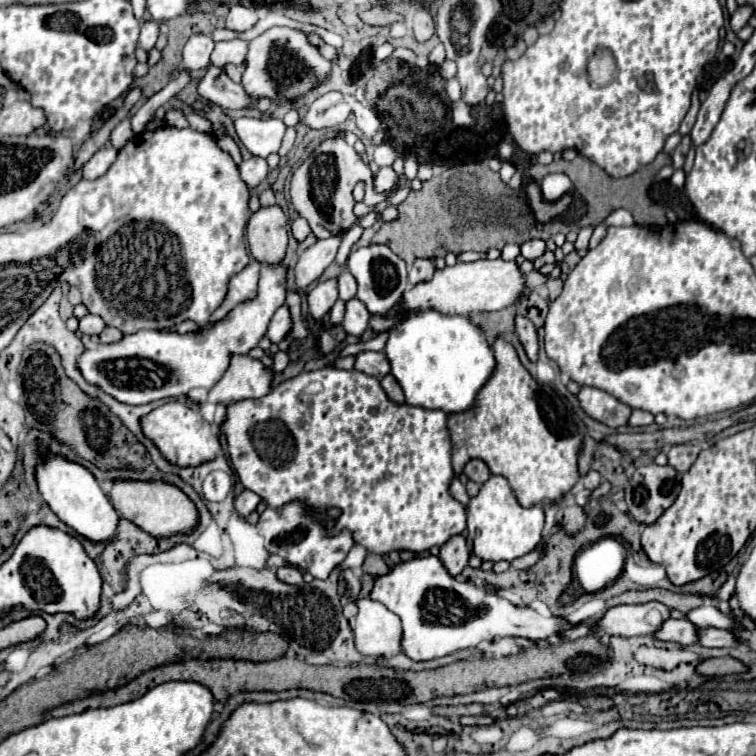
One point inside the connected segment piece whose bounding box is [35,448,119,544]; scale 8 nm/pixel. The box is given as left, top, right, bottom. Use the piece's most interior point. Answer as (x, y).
(72, 493)

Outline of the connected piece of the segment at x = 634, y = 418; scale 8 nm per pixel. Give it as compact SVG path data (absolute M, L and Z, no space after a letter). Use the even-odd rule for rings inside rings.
M633 410L631 414L631 420L629 420L629 426L647 426L647 424L653 424L653 414L651 412L645 412L645 410Z

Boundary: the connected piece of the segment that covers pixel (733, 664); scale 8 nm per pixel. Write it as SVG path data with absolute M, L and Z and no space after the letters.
M731 656L723 658L707 658L695 666L695 672L701 676L725 676L725 674L739 674L747 672L747 666Z

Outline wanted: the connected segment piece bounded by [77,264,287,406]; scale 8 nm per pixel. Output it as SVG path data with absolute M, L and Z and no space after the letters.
M265 264L261 268L257 298L235 306L225 320L215 322L211 328L201 326L191 334L163 334L157 330L125 334L119 342L85 348L77 358L77 370L89 384L129 406L143 406L161 398L179 398L191 390L209 390L229 368L231 354L247 354L265 336L273 312L285 304L285 286L285 266L267 268Z

